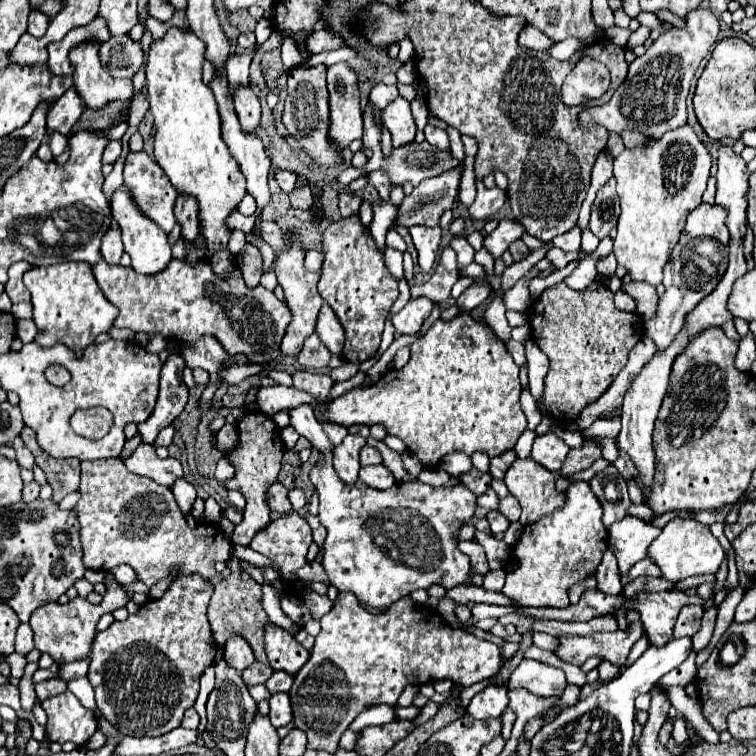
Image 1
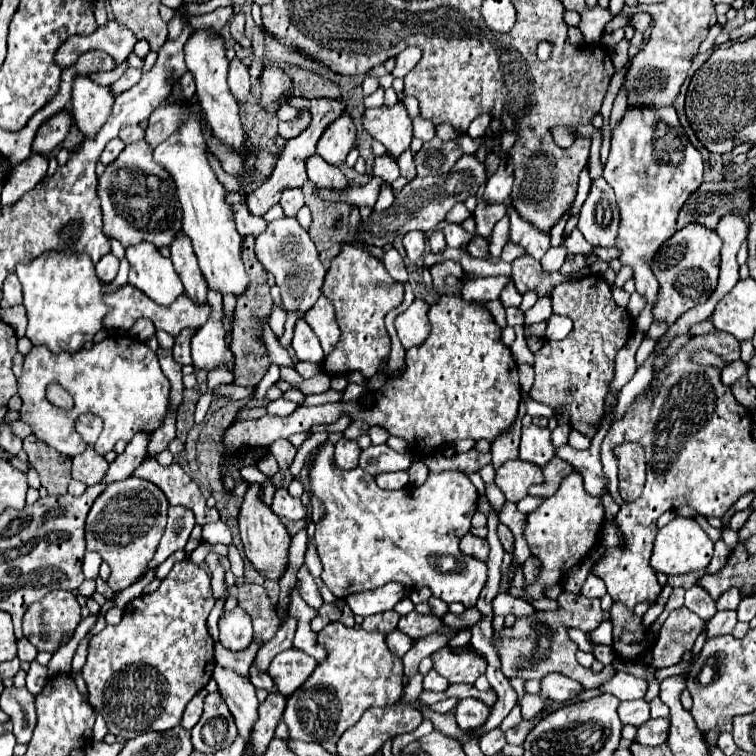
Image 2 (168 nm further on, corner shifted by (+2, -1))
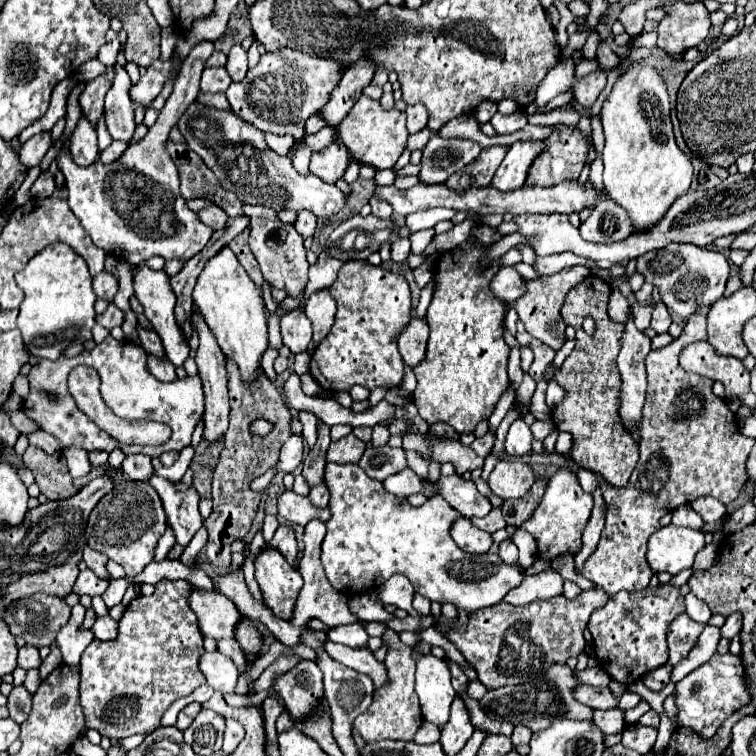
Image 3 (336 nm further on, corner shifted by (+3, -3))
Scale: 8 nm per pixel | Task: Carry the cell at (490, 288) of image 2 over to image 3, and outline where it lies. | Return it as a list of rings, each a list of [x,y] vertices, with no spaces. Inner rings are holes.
[[[507,266],[507,268],[501,268],[491,284],[489,284],[489,290],[503,302],[511,304],[517,300],[517,296],[521,296],[521,274],[515,272],[513,266]]]

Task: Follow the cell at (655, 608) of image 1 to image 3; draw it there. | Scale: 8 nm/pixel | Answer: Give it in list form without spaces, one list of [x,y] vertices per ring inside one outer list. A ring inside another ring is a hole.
[[[693,314],[683,328],[681,336],[673,340],[669,346],[661,350],[651,350],[645,364],[647,364],[647,376],[649,376],[649,390],[643,406],[641,420],[637,424],[639,436],[641,436],[641,458],[631,474],[629,486],[627,488],[613,488],[601,474],[597,474],[599,480],[599,490],[603,492],[605,504],[607,504],[607,516],[605,516],[605,528],[599,540],[597,550],[589,556],[585,562],[581,574],[601,586],[609,596],[617,594],[619,590],[643,590],[649,586],[649,580],[653,576],[645,552],[647,552],[647,540],[653,532],[659,530],[659,518],[671,510],[675,510],[681,504],[693,502],[701,496],[711,496],[723,502],[725,506],[733,502],[743,486],[749,480],[747,474],[747,458],[751,454],[751,448],[755,444],[753,438],[747,438],[739,432],[737,416],[729,410],[727,402],[711,392],[713,380],[689,374],[679,366],[679,352],[683,350],[685,344],[699,342],[707,338],[707,328],[705,328],[705,316],[703,314]]]

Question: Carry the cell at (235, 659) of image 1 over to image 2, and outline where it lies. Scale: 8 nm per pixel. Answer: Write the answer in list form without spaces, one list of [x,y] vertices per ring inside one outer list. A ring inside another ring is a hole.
[[[236,606],[232,612],[222,612],[218,620],[220,642],[232,652],[244,650],[252,642],[252,622],[250,616]]]

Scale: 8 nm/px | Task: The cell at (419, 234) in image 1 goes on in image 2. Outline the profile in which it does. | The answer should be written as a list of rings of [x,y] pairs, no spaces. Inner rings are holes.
[[[410,232],[404,236],[404,250],[410,262],[420,262],[424,256],[424,248],[426,248],[426,234],[422,232]]]

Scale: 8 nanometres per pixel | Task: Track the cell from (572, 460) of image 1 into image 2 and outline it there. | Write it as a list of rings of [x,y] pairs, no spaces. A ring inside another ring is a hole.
[[[554,456],[554,458],[542,468],[542,472],[544,472],[544,482],[538,484],[538,486],[530,486],[528,496],[550,498],[550,496],[558,490],[562,478],[566,478],[566,476],[572,472],[572,468],[570,468],[564,460],[558,460],[558,458]]]

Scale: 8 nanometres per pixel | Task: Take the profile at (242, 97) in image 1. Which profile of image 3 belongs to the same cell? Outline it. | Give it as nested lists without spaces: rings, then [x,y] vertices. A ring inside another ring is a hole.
[[[235,44],[231,48],[231,52],[227,54],[227,66],[225,68],[227,68],[233,82],[239,82],[245,78],[245,74],[247,74],[247,52],[243,50],[241,44]]]

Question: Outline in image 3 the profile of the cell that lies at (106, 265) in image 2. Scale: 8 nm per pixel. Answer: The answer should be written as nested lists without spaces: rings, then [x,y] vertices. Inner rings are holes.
[[[101,272],[97,276],[93,276],[93,290],[99,298],[107,298],[113,300],[115,292],[117,292],[117,276],[109,274],[109,272]]]

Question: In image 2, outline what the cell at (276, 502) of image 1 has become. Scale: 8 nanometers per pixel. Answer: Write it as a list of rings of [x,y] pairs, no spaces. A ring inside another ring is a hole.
[[[276,490],[274,502],[272,502],[272,512],[280,518],[288,520],[302,520],[306,518],[306,508],[302,506],[300,498],[294,498],[288,494],[288,490]]]

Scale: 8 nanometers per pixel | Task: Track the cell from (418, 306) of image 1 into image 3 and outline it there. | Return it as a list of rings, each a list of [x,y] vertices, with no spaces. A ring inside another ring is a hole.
[[[413,312],[409,324],[401,330],[401,336],[397,340],[399,352],[401,352],[403,362],[407,366],[417,366],[425,358],[427,336],[429,336],[427,320],[425,318],[417,318],[415,312]]]

